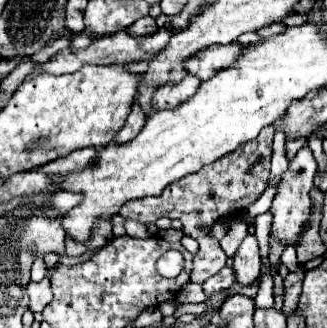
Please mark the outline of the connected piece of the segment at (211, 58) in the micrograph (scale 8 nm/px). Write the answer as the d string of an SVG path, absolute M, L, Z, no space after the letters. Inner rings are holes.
M231 42L229 46L215 44L205 48L205 52L197 52L197 56L193 56L193 60L185 64L185 68L189 68L189 72L199 76L201 80L209 80L209 76L215 76L221 68L229 68L231 64L235 64L243 50L245 46L237 42Z

